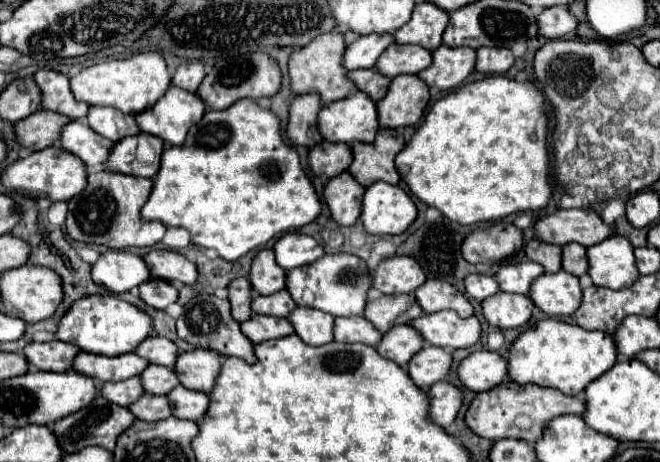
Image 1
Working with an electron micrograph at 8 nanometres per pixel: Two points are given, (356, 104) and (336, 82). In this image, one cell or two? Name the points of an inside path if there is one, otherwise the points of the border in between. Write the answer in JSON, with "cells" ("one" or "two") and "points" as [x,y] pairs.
{"cells":"two","points":[[323,104],[335,102],[336,100],[343,100],[344,98],[351,96],[354,92],[357,92],[357,90]]}

